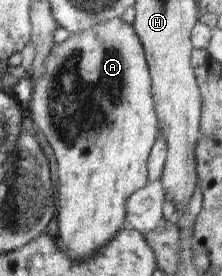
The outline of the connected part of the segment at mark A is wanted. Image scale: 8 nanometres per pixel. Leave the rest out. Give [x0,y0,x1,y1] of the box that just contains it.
[27,18,160,259]

